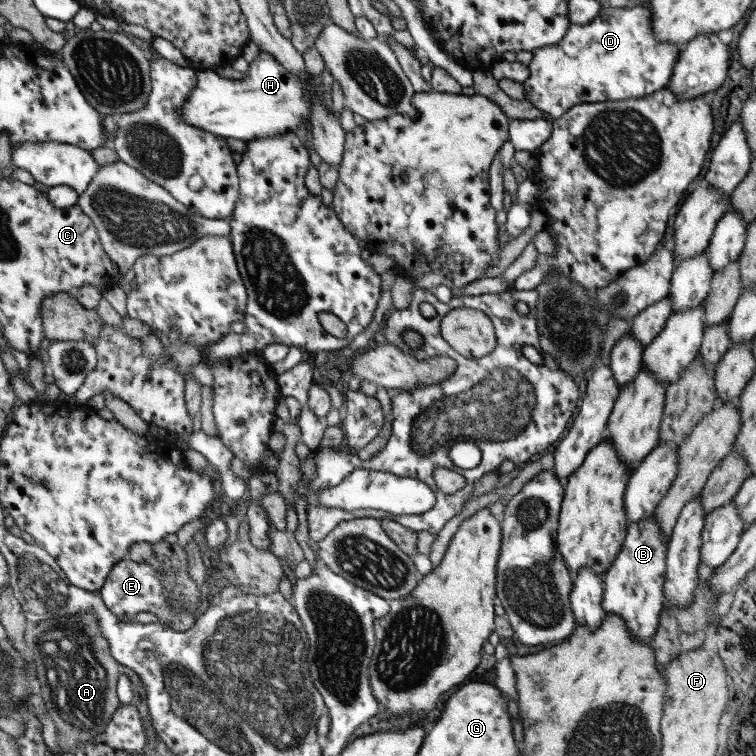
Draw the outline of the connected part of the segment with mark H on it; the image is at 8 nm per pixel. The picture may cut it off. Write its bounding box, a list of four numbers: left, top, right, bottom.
[181,51,323,141]

